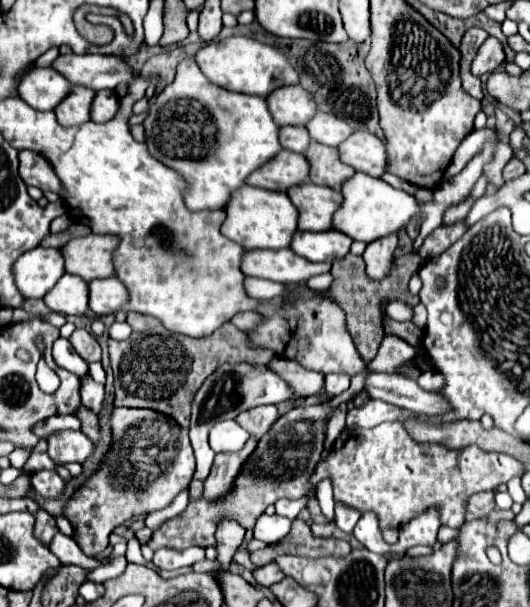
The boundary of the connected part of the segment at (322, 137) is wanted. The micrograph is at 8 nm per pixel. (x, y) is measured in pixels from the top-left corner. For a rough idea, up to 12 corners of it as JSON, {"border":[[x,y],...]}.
{"border":[[318,111],[306,123],[314,141],[338,147],[354,129]]}

